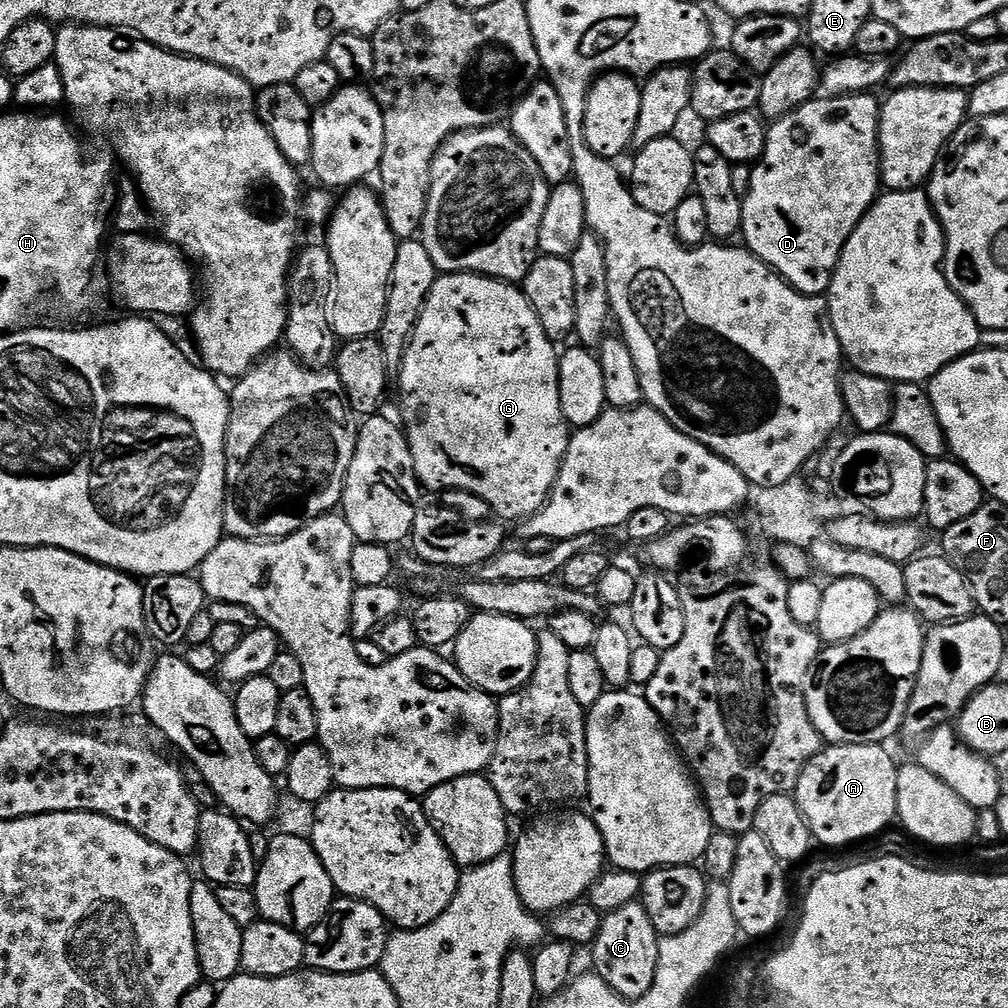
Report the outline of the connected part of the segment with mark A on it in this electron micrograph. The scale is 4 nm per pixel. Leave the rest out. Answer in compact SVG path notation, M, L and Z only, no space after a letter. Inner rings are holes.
M833 744L821 750L821 752L800 771L800 777L796 783L794 799L796 805L802 810L802 814L810 826L817 845L825 844L828 848L840 848L843 844L854 843L855 840L868 840L871 836L878 835L891 820L895 821L897 819L896 799L898 798L898 774L896 773L896 769L898 764L897 761L892 761L892 756L886 749L887 747L885 747L884 744Z

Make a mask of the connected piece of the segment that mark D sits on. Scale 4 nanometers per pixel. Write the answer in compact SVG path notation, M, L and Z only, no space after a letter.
M875 95L826 96L807 100L800 108L780 117L768 128L764 157L752 169L750 190L742 198L742 237L753 252L803 296L824 296L832 271L858 222L881 195L880 106Z

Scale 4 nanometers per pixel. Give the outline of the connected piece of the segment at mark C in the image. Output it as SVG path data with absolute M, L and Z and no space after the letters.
M643 903L627 904L622 910L607 913L600 921L596 943L590 948L596 963L595 975L601 976L624 1000L641 1000L650 986L654 986L660 942L661 937Z

